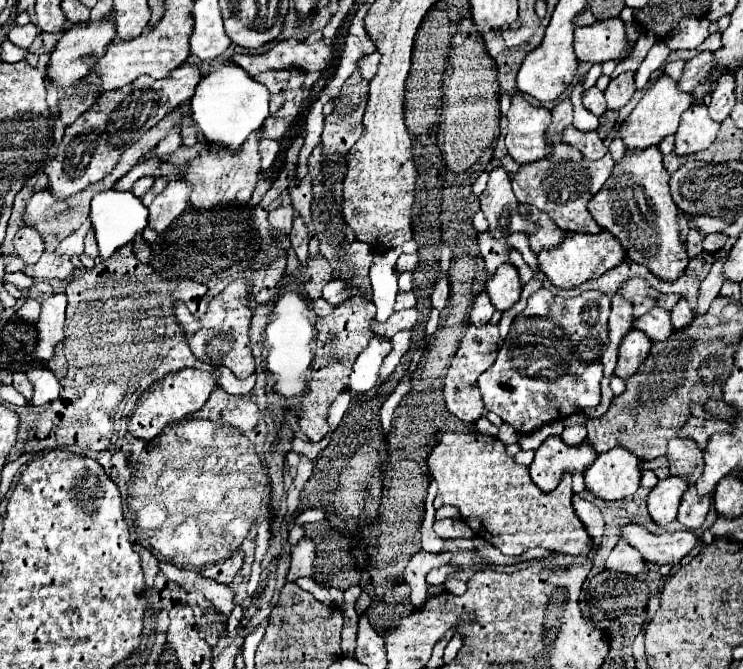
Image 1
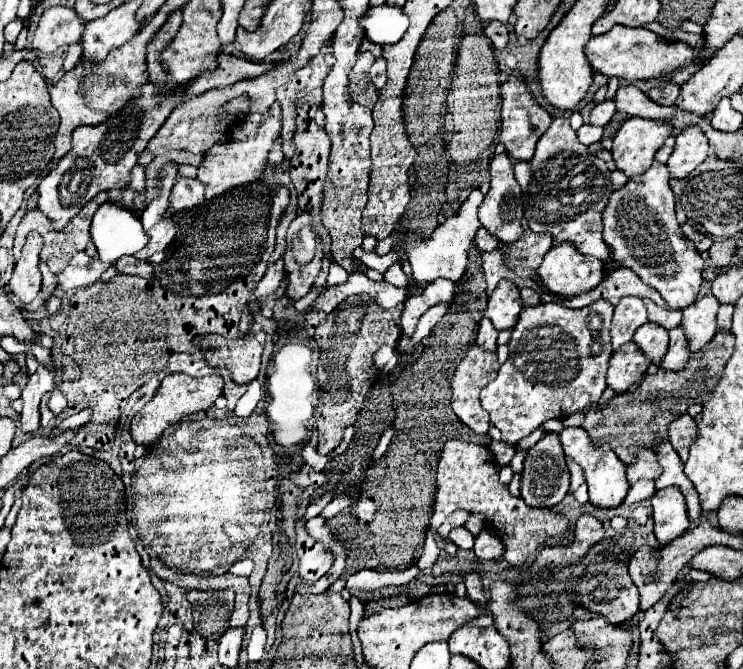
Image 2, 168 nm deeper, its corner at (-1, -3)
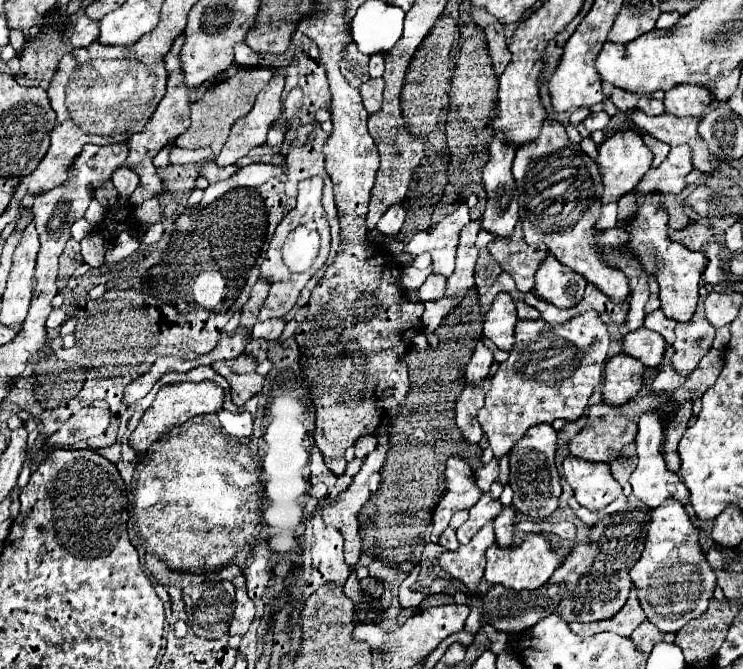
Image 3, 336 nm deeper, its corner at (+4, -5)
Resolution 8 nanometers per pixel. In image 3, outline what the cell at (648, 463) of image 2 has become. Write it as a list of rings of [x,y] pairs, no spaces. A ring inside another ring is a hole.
[[[630,443],[630,445],[626,445],[626,447],[618,453],[618,457],[610,463],[612,477],[622,485],[624,495],[630,495],[630,493],[632,493],[632,487],[630,487],[630,483],[628,483],[628,477],[630,477],[630,473],[636,469],[636,461],[638,461],[638,457],[636,457],[636,445]]]

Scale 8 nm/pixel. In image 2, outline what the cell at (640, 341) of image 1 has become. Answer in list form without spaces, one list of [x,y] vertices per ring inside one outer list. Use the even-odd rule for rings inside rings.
[[[631,341],[623,349],[613,353],[613,357],[609,361],[609,369],[607,369],[607,385],[615,393],[625,393],[631,385],[635,385],[643,379],[649,365],[651,365],[651,361]]]

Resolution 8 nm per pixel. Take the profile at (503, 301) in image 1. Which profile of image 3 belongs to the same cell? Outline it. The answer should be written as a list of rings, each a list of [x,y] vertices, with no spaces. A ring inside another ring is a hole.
[[[500,293],[484,319],[484,337],[492,339],[502,351],[512,351],[514,345],[514,325],[516,325],[516,305],[508,293]]]

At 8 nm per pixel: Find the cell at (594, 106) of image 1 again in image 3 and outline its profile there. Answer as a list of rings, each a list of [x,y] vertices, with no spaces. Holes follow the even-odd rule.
[[[600,111],[600,113],[590,113],[582,123],[592,133],[596,129],[604,129],[608,125],[608,121],[610,121],[610,115],[606,111]]]

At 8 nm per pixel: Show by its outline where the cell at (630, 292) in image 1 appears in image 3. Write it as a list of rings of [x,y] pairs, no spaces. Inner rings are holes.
[[[658,309],[658,311],[652,311],[652,313],[648,313],[646,315],[646,323],[644,323],[648,329],[652,329],[652,331],[656,331],[656,333],[660,333],[664,339],[666,339],[666,343],[668,345],[672,345],[674,343],[674,339],[676,339],[676,335],[674,335],[674,327],[676,327],[676,321],[672,321],[672,319],[668,319],[668,317],[664,317],[664,313]]]

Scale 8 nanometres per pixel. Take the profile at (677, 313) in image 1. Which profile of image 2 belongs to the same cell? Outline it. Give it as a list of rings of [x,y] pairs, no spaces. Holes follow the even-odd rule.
[[[677,325],[673,331],[669,331],[669,337],[671,337],[671,343],[669,343],[669,349],[667,349],[667,355],[663,357],[661,365],[665,369],[671,369],[671,371],[677,371],[681,367],[685,367],[687,359],[689,359],[689,343],[685,339],[685,331],[681,325]]]

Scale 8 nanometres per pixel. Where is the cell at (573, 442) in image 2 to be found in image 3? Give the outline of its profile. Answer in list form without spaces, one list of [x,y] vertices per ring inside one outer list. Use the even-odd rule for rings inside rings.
[[[570,455],[564,459],[562,469],[566,481],[574,489],[576,501],[588,511],[600,511],[622,495],[622,489],[610,475],[606,463],[588,463]]]

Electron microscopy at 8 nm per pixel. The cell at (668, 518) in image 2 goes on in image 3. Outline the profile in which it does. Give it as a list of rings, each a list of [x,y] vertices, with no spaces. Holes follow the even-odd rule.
[[[666,499],[660,507],[652,509],[648,543],[642,557],[630,571],[630,577],[646,619],[662,633],[676,633],[684,623],[700,617],[714,595],[716,575],[702,553],[698,533],[700,531],[694,527],[680,501]]]

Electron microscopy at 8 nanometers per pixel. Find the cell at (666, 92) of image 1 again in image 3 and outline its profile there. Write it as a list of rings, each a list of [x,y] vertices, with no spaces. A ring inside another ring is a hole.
[[[618,131],[610,135],[600,147],[598,147],[598,171],[602,175],[604,183],[604,193],[602,193],[602,203],[612,203],[618,201],[622,195],[634,191],[638,181],[646,175],[646,171],[652,165],[652,151],[644,145],[640,133],[636,131]]]

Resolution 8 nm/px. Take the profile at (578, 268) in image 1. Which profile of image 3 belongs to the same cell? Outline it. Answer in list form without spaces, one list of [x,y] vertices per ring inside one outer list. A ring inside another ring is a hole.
[[[552,253],[542,261],[540,269],[536,271],[536,287],[534,291],[544,301],[556,305],[558,309],[576,307],[582,301],[586,279],[566,265],[562,265]]]

